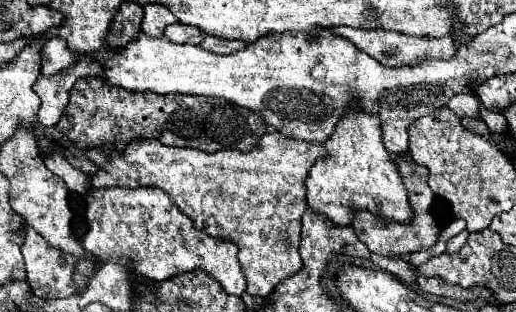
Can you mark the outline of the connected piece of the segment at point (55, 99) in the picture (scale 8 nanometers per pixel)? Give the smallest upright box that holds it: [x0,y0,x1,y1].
[35,59,95,127]

